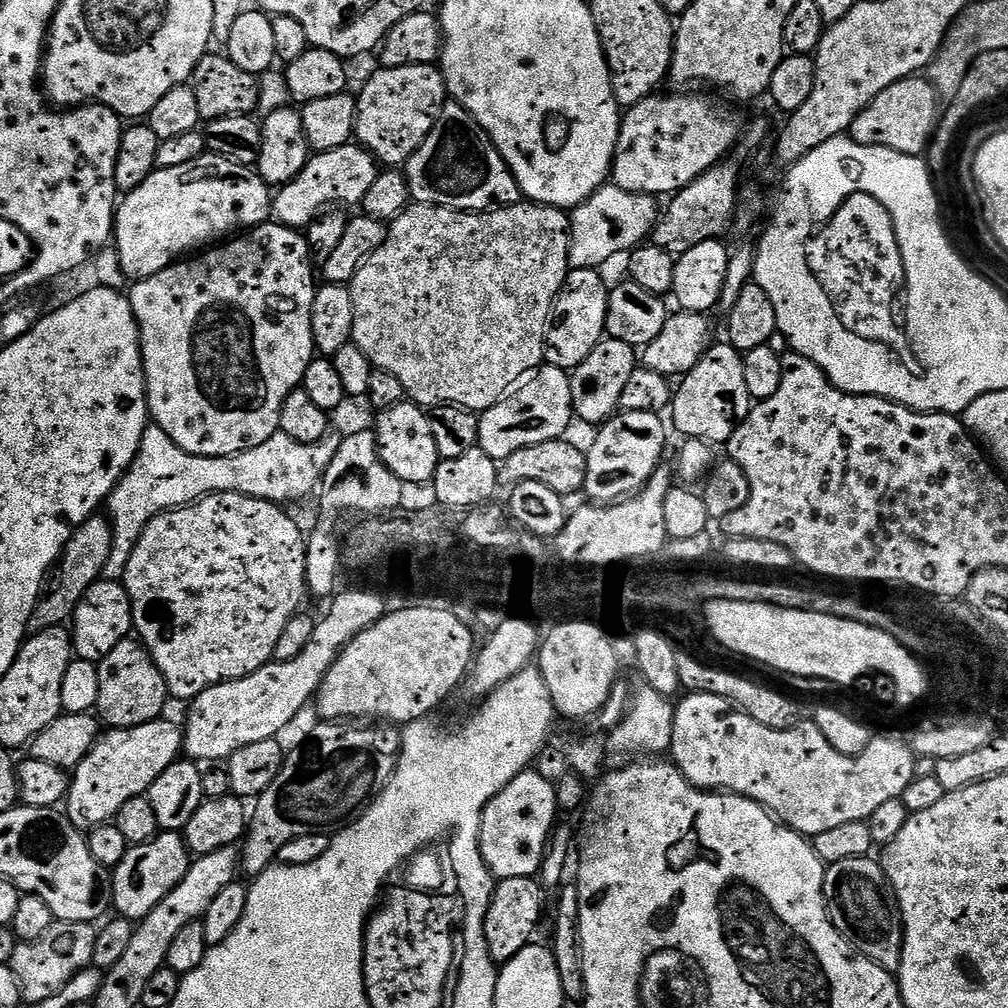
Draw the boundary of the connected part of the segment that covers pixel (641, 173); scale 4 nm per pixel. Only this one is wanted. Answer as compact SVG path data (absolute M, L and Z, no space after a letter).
M653 94L646 97L642 102L638 102L634 107L627 109L623 113L620 122L620 133L618 134L618 142L616 143L616 153L614 154L614 162L612 163L611 183L617 188L626 190L635 196L651 196L653 198L671 197L673 194L682 191L686 186L690 186L699 176L706 174L710 169L721 163L725 159L724 156L736 144L736 139L741 139L742 124L740 128L740 116L732 108L723 108L716 100L711 100L708 96L660 96L661 94Z

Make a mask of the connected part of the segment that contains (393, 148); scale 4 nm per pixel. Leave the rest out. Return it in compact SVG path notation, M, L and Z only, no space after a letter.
M436 64L380 68L358 92L355 139L381 165L407 165L418 146L422 146L430 134L448 99L444 74Z

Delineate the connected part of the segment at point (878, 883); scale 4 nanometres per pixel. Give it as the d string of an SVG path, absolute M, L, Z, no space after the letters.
M867 856L846 858L846 862L834 862L827 865L824 870L824 901L828 904L828 916L832 920L832 925L847 938L848 943L860 955L882 966L888 973L899 973L904 949L904 919L900 913L896 891L886 878L884 869L875 859Z

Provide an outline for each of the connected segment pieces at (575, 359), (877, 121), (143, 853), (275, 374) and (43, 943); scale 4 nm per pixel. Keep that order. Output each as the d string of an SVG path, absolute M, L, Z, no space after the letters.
M574 268L569 271L564 289L552 308L552 318L548 325L548 339L544 345L544 359L556 368L571 370L577 368L590 350L605 339L606 310L608 309L609 285L604 285L601 273L595 268Z
M919 75L909 76L906 80L894 82L894 86L886 86L886 90L882 90L882 94L878 94L878 98L874 98L874 102L870 102L870 106L866 106L866 110L862 110L858 118L854 118L850 136L862 146L882 146L898 150L898 154L923 157L929 151L941 115L942 104L936 95L936 87Z
M161 831L150 842L131 845L122 862L118 862L118 866L110 872L115 915L133 922L145 920L150 910L154 910L154 906L158 906L158 902L162 902L162 898L166 898L170 890L182 882L182 878L186 878L192 862L193 857L179 832Z
M269 222L251 229L247 234L237 235L219 246L209 247L203 254L181 259L150 278L135 281L127 293L127 298L134 310L136 325L140 327L140 353L144 363L144 381L148 391L148 414L151 423L166 430L166 434L170 434L170 438L174 438L174 442L182 446L182 450L199 456L242 454L246 450L254 450L254 446L262 446L266 438L280 431L282 402L286 402L288 395L303 385L306 366L310 366L310 362L317 355L310 326L310 314L314 306L318 281L312 271L314 265L310 246L303 231Z
M56 922L38 940L17 943L11 966L18 978L20 994L25 1005L34 1006L58 994L80 971L89 967L94 958L94 924L82 922Z

